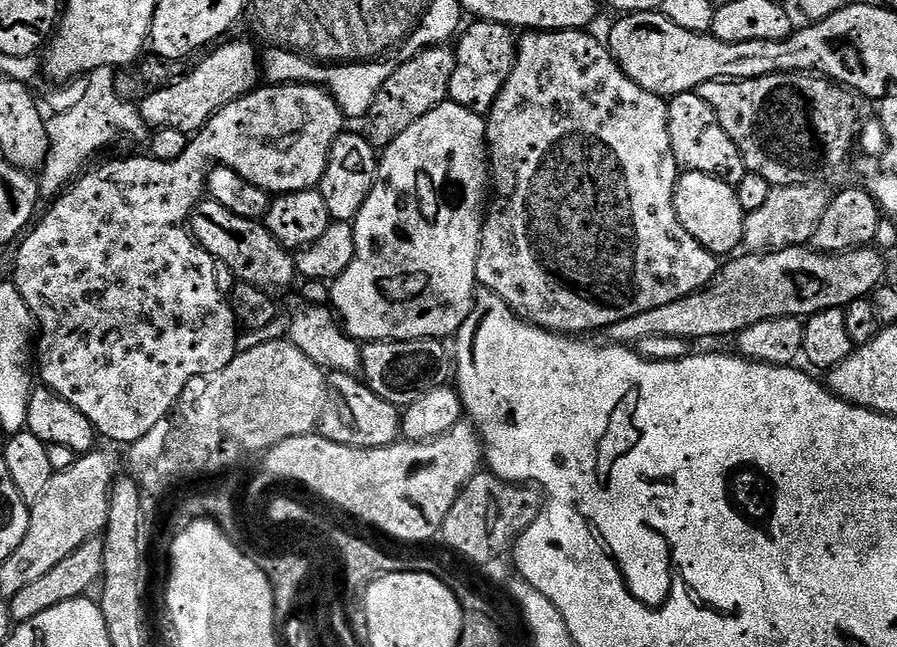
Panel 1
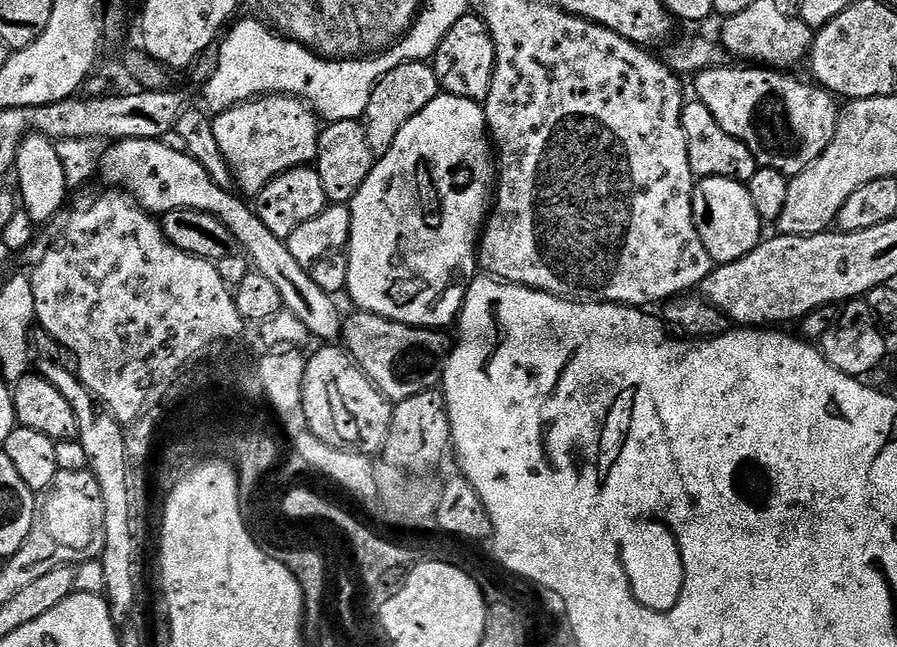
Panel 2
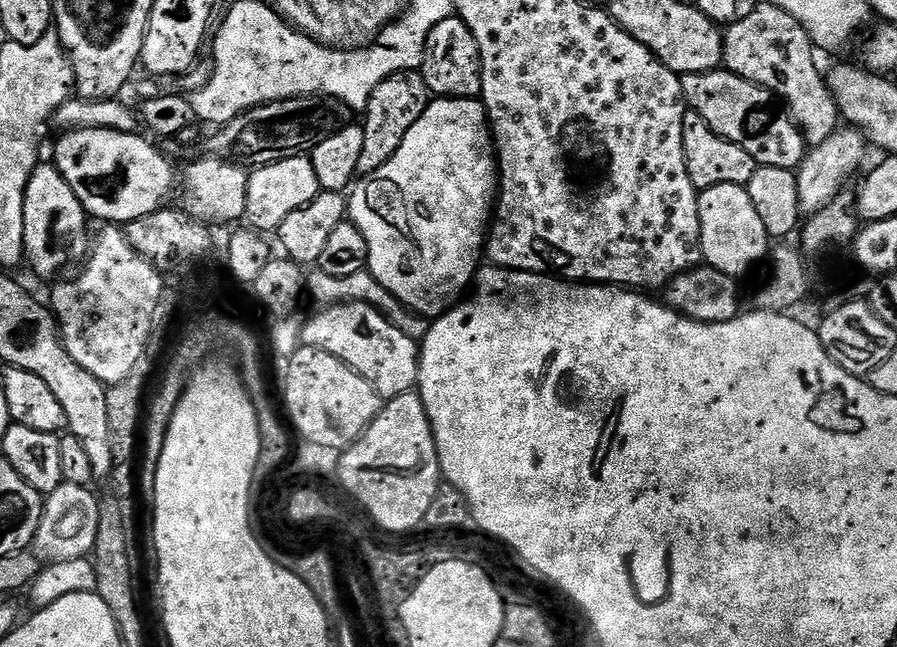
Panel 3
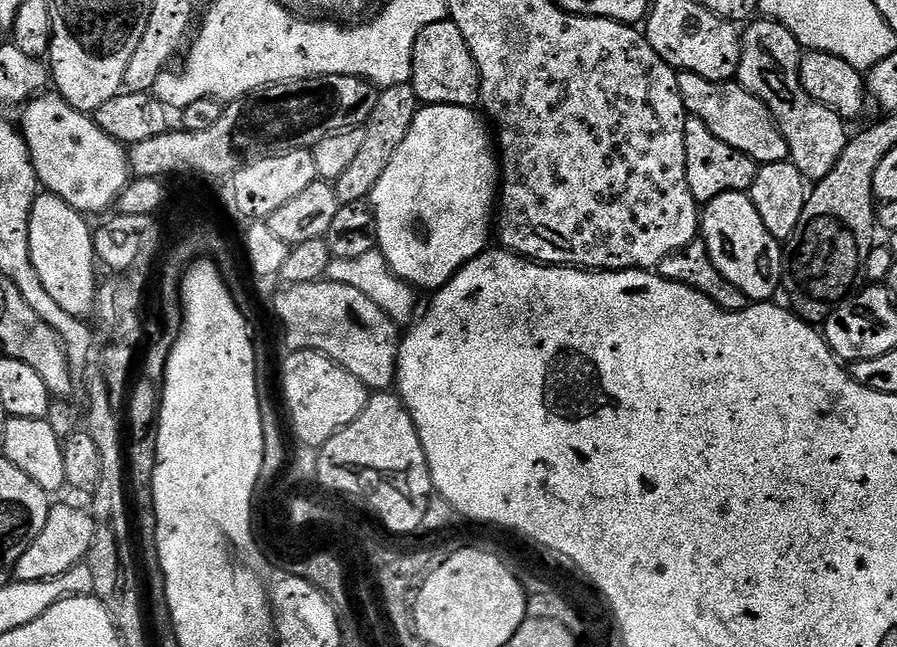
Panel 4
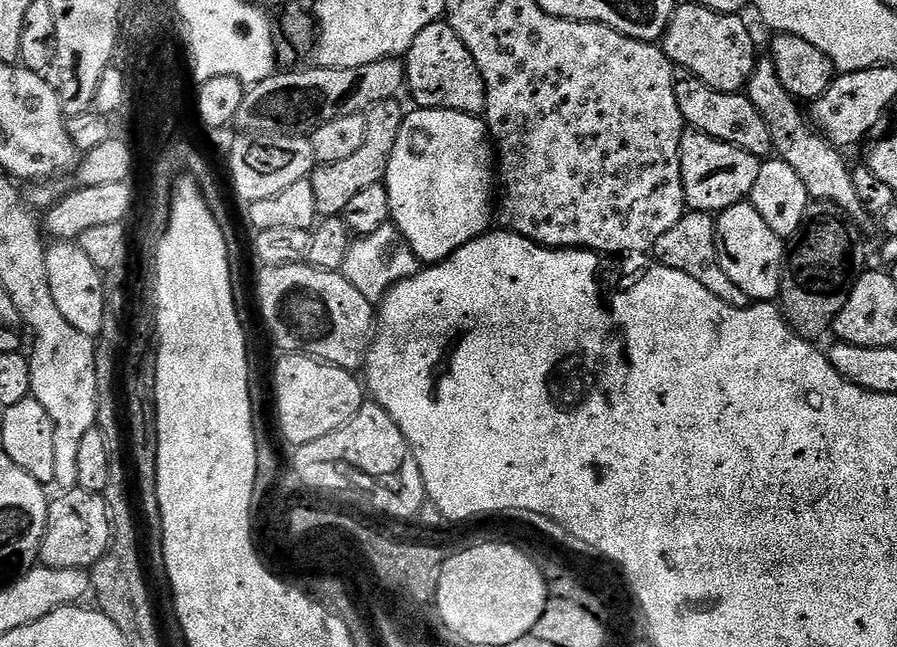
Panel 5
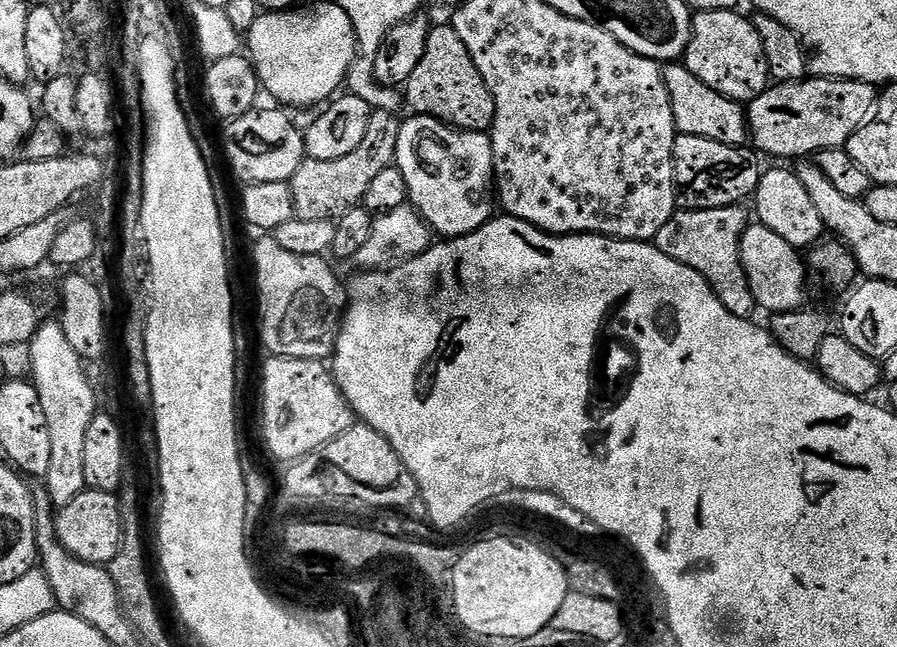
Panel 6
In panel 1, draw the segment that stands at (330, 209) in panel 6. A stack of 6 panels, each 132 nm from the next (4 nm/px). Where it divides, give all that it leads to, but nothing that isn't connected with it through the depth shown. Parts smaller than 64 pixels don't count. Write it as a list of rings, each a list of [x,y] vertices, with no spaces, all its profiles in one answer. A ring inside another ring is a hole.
[[[437,46],[419,52],[414,58],[396,67],[394,74],[386,78],[382,90],[378,90],[378,98],[374,98],[374,106],[370,106],[366,117],[367,135],[377,149],[387,148],[394,142],[394,138],[398,138],[398,134],[410,130],[418,118],[430,114],[430,110],[448,100],[450,78],[454,78],[455,65],[455,51],[448,46]]]

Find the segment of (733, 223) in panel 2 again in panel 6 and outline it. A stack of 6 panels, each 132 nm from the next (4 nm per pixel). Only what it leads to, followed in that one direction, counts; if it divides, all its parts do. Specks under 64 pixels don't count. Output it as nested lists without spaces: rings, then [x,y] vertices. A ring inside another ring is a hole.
[[[749,223],[747,230],[740,236],[740,261],[746,270],[746,278],[752,283],[752,293],[756,296],[757,305],[762,306],[763,311],[765,308],[768,314],[795,312],[805,303],[804,287],[807,286],[810,276],[801,253],[794,246],[790,246],[786,238],[778,238],[778,234],[774,234],[774,230],[770,230],[765,224]]]

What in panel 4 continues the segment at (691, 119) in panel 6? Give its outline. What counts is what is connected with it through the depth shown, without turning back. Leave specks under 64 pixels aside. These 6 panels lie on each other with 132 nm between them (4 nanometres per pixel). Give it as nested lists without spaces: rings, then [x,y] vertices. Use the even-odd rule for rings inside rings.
[[[680,72],[678,90],[682,94],[685,113],[701,120],[706,130],[710,130],[714,138],[722,138],[726,146],[734,146],[734,150],[742,150],[742,154],[756,161],[757,165],[777,164],[788,160],[786,138],[782,138],[770,110],[738,82],[727,80],[714,82],[698,74]]]

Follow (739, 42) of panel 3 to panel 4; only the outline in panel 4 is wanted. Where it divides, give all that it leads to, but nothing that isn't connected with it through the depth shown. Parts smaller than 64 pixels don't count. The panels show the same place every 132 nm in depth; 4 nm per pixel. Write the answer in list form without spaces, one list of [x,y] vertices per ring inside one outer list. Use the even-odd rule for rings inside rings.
[[[756,18],[743,29],[740,38],[742,58],[736,80],[750,94],[754,94],[770,110],[782,138],[786,138],[788,160],[804,175],[805,181],[826,178],[834,170],[834,162],[846,150],[850,139],[849,125],[834,110],[814,102],[800,85],[800,44],[776,20]]]

